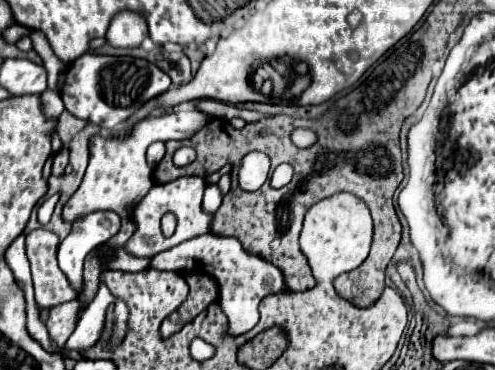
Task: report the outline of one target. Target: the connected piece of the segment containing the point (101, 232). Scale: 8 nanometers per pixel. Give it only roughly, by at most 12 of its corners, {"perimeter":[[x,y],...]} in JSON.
{"perimeter":[[113,211],[81,215],[59,245],[59,265],[83,289],[83,261],[115,237]]}

